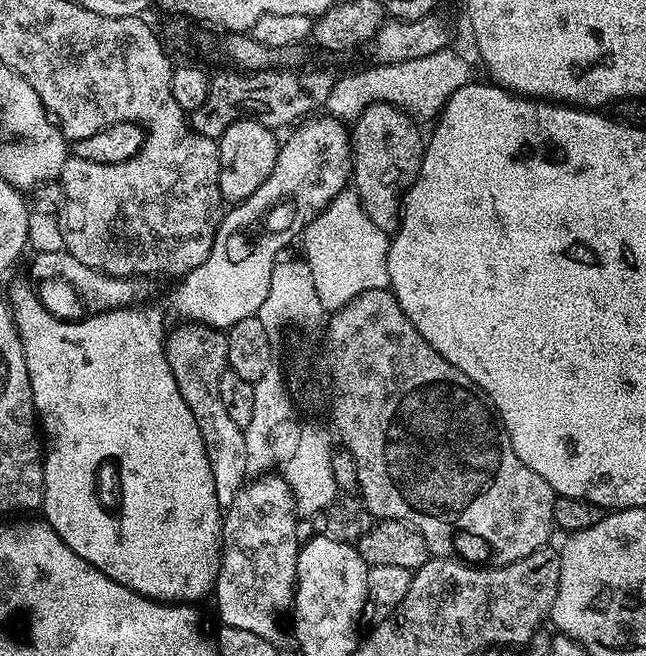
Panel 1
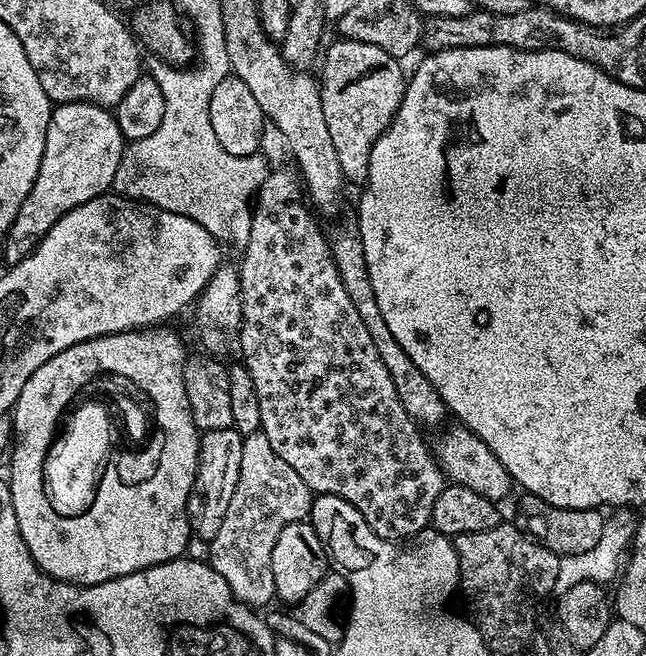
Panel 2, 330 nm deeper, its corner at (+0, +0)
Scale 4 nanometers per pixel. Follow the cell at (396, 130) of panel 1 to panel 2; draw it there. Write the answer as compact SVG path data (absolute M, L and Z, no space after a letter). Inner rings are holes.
M336 38L336 41L330 44L322 56L324 69L318 72L322 110L326 114L326 127L329 128L330 138L334 141L334 150L338 153L338 162L342 165L344 179L349 185L360 186L368 178L374 142L378 142L382 133L391 126L392 119L400 108L406 87L406 72L404 76L404 68L400 65L403 63L397 57L386 54L386 50L373 44L343 38Z

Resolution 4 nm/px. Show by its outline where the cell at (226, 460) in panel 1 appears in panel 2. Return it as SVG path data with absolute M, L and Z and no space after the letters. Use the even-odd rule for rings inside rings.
M233 427L201 435L196 477L188 495L188 526L195 539L197 536L204 542L211 542L222 522L226 522L226 509L230 507L230 498L234 498L234 486L238 486L238 470L242 470L243 445L244 437Z

